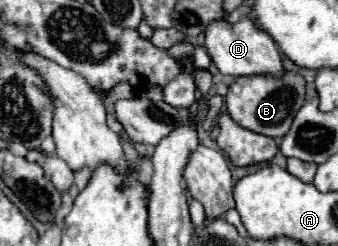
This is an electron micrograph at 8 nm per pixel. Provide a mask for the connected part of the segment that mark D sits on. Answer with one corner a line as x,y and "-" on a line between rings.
242,18
236,24
228,24
226,20
210,22
210,26
206,28
206,50
222,74
230,74
230,76
266,74
274,78
286,74
276,42
266,32
256,28
256,24
250,18

